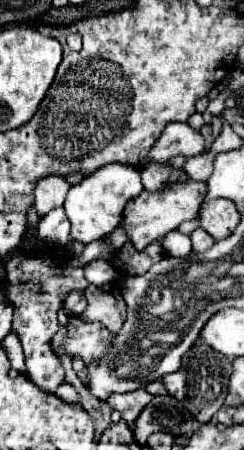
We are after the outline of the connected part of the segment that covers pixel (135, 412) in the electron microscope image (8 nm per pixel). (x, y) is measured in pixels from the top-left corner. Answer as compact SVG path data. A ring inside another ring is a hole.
M133 390L133 392L125 392L125 394L111 394L105 404L113 410L119 410L123 420L129 424L129 428L133 430L133 422L139 416L139 412L151 402L151 394L141 390Z

